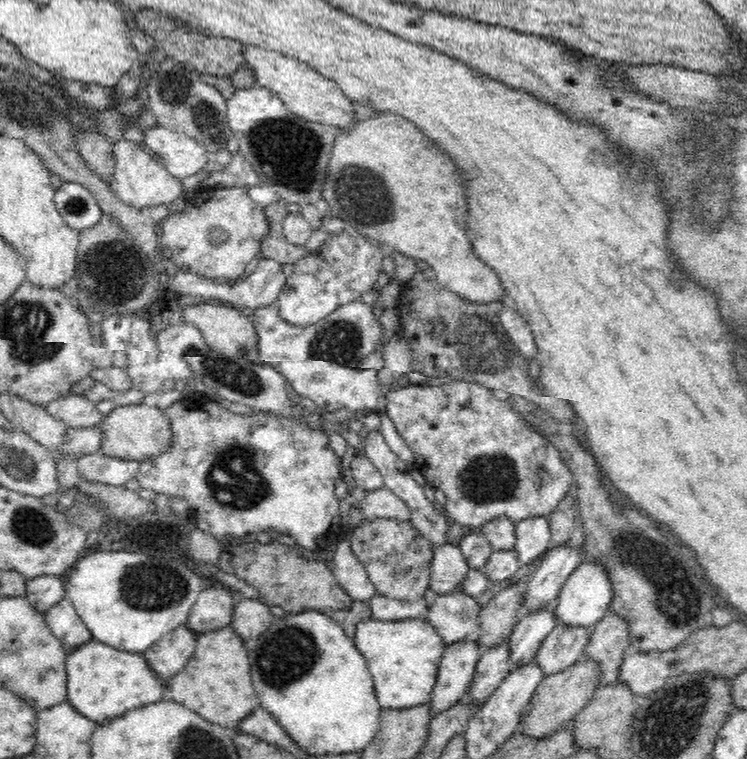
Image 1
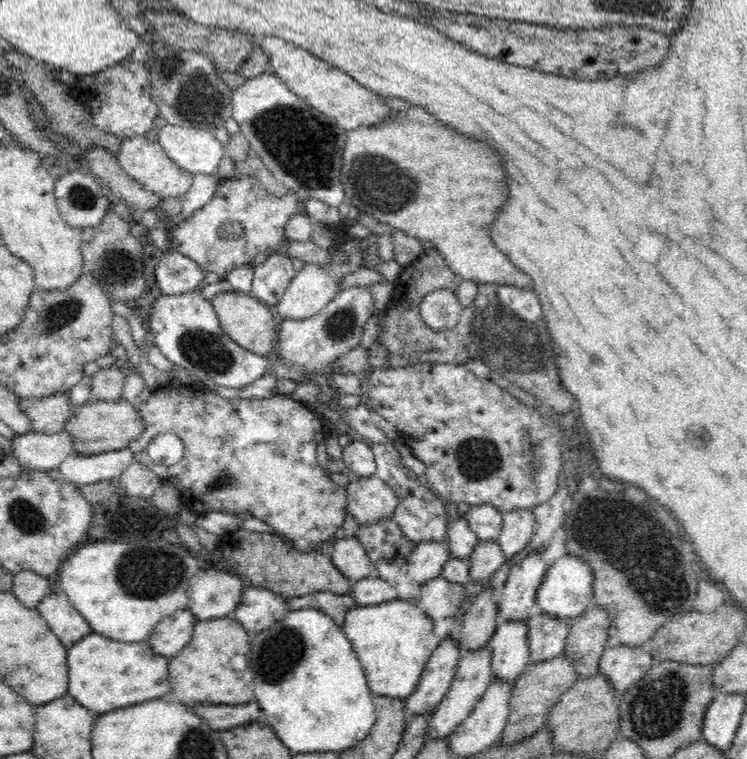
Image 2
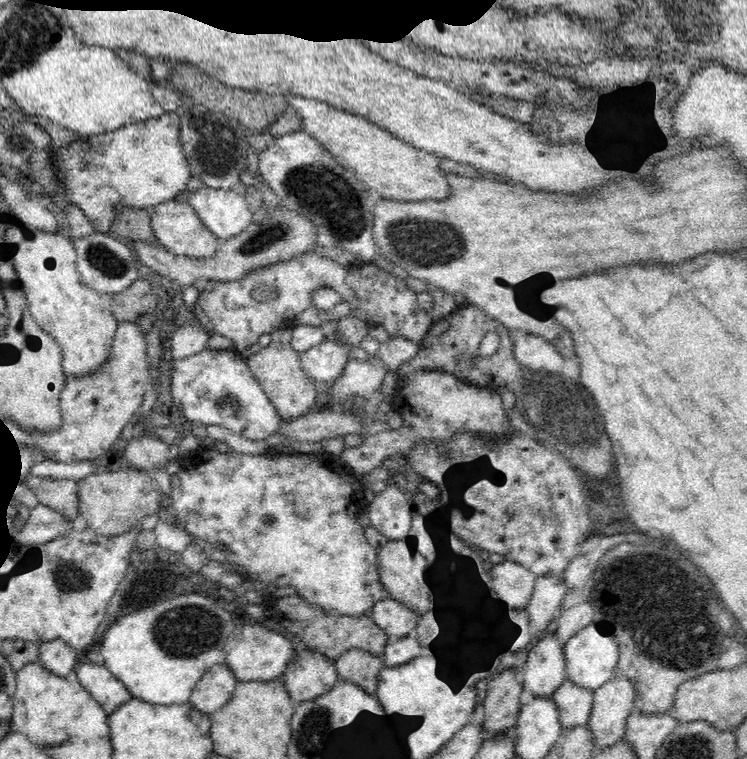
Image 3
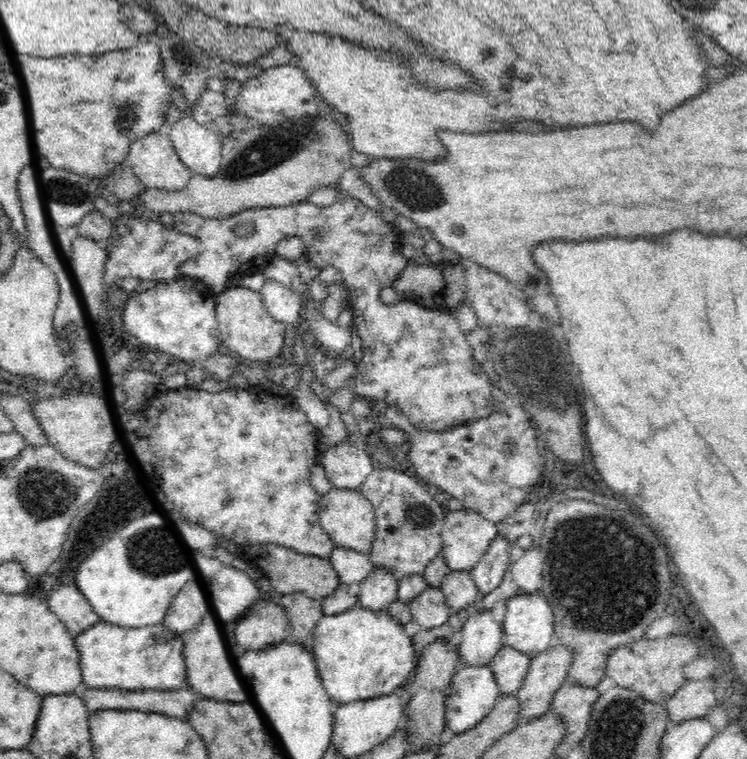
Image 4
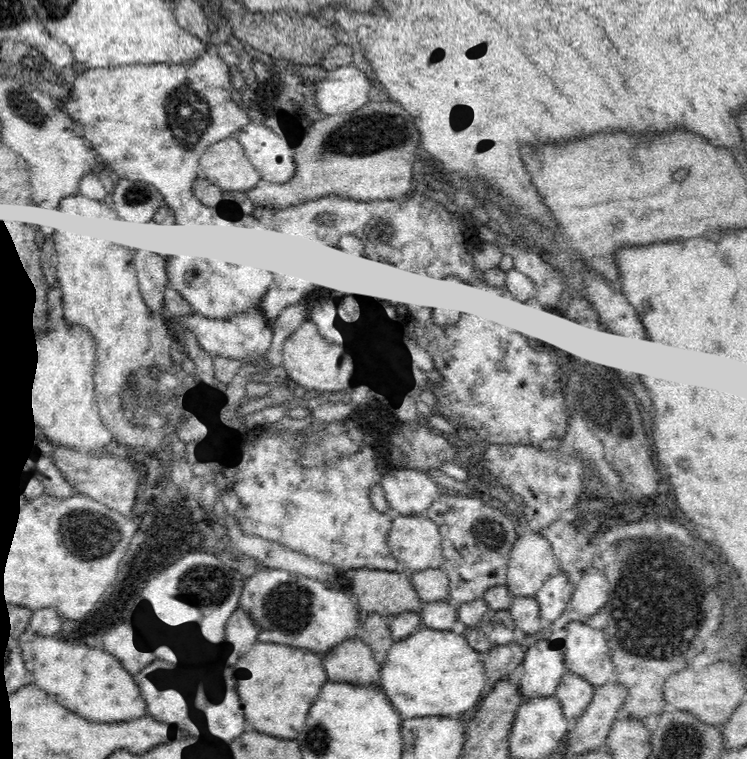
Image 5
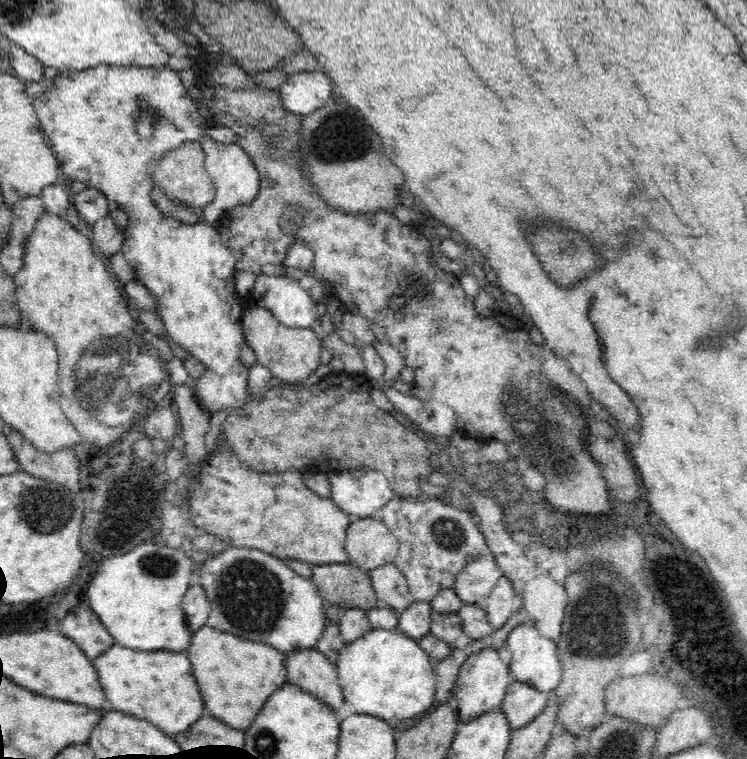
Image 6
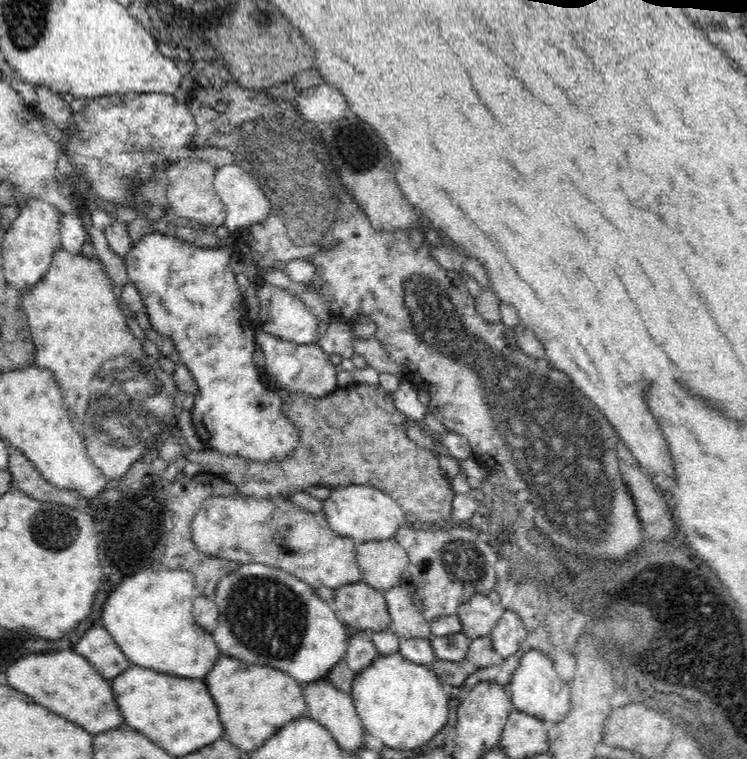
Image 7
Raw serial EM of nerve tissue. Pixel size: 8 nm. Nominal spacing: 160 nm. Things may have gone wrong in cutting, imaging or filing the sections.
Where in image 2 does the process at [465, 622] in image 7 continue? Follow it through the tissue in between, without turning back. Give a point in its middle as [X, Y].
[486, 521]

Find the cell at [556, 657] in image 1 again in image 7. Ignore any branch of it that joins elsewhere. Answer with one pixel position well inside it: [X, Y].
[524, 737]

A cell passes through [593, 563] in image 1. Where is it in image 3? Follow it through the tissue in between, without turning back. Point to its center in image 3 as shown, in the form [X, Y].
[591, 656]

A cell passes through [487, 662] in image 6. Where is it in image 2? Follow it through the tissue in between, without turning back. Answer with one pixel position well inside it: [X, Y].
[513, 603]

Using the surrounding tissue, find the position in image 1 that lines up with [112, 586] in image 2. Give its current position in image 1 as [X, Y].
[121, 595]

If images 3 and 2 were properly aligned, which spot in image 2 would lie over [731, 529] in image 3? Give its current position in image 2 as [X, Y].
[701, 478]

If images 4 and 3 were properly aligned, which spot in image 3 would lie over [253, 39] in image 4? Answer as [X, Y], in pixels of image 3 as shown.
[275, 102]

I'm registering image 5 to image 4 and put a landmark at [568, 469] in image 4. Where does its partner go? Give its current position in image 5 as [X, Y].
[627, 489]

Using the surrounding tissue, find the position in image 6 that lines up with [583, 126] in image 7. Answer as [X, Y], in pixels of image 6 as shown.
[577, 107]

